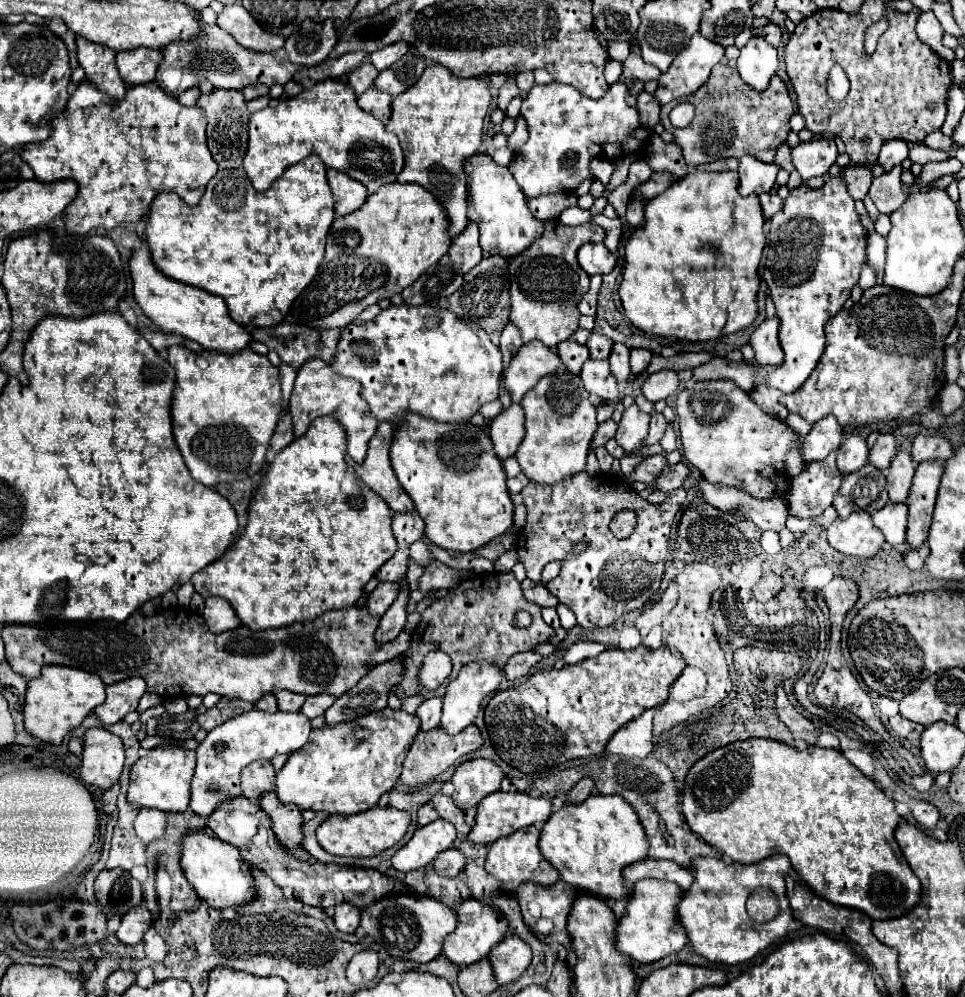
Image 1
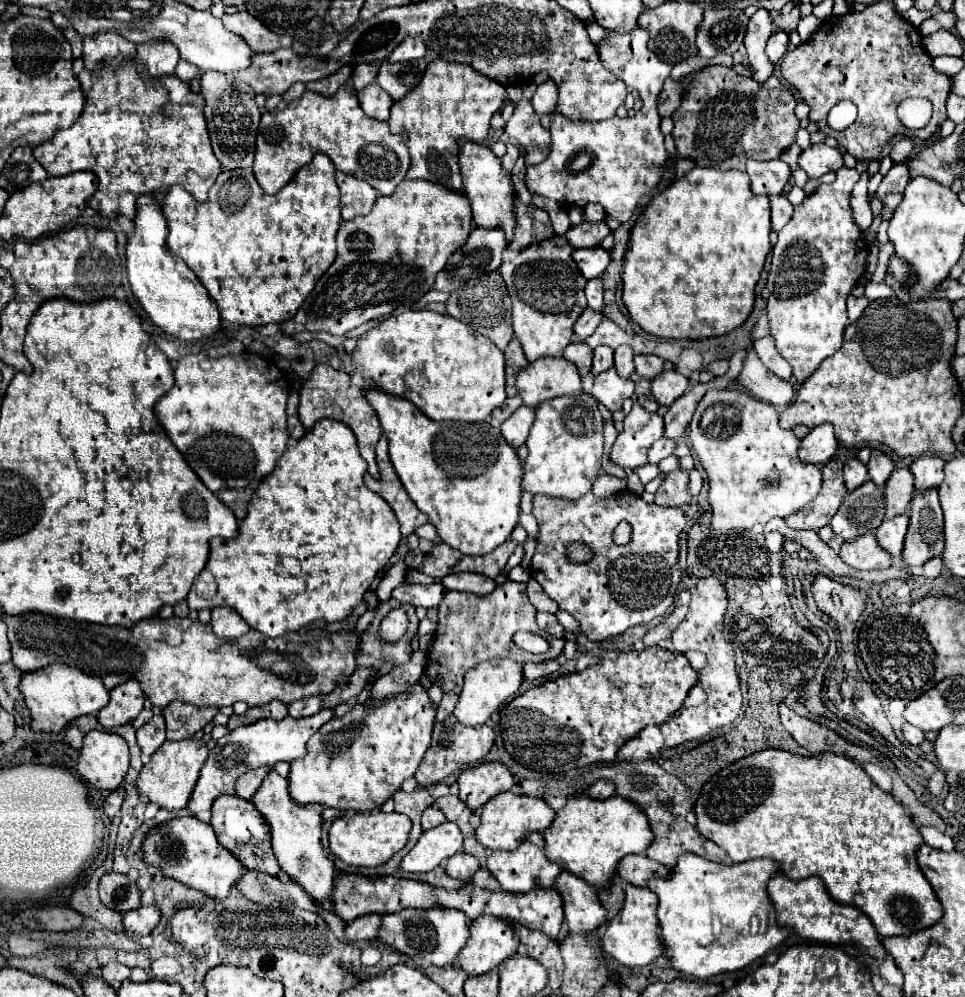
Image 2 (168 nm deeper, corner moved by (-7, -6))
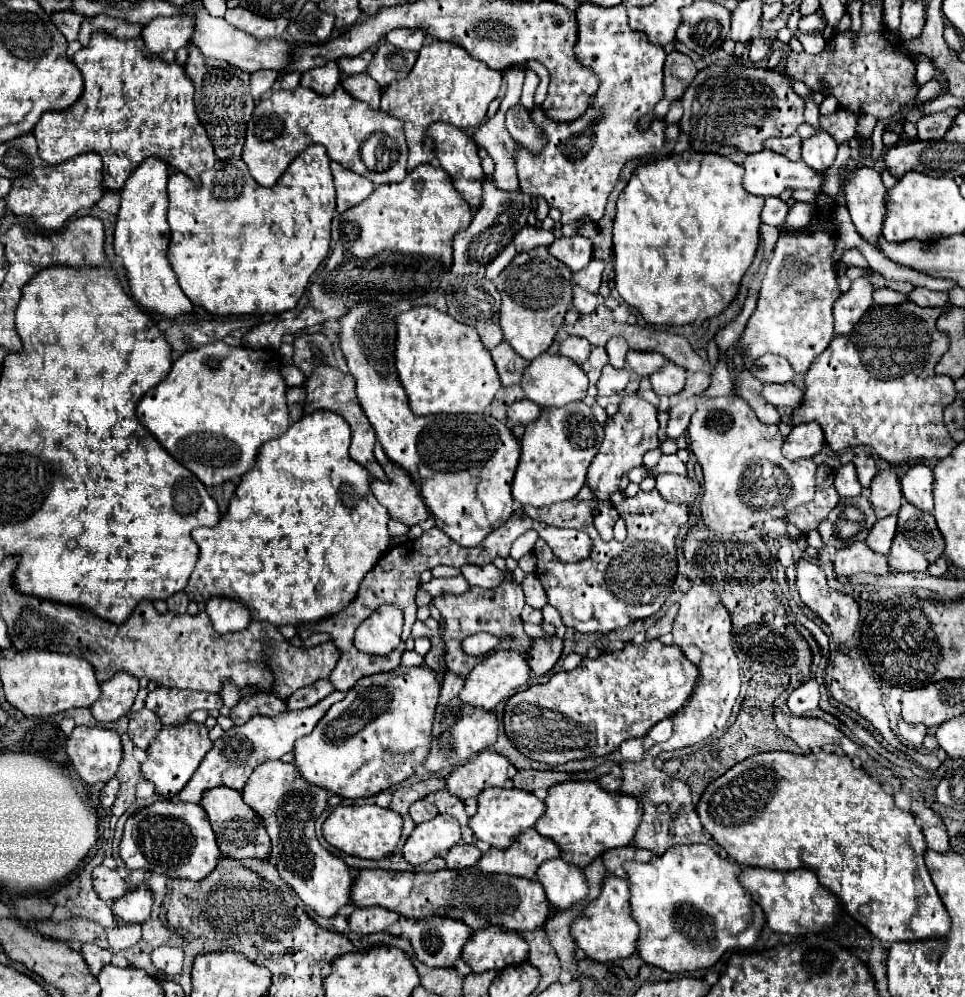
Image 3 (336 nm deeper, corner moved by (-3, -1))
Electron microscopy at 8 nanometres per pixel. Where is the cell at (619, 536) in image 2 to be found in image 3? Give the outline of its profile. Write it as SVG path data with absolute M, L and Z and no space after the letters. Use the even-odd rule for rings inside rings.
M625 395L619 411L615 417L609 417L607 423L603 425L605 429L605 437L603 437L603 445L599 449L599 453L595 455L593 465L587 469L587 481L585 485L593 491L593 497L597 501L595 513L593 513L593 525L599 531L603 541L611 541L613 539L613 525L619 519L619 513L615 511L613 503L611 503L611 493L619 491L619 481L623 475L627 475L633 467L641 467L643 465L643 455L649 449L655 449L659 445L657 439L657 409L647 403L645 399L639 399L637 395Z

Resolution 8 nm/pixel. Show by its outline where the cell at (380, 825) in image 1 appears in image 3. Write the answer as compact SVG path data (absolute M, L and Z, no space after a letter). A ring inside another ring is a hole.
M339 805L323 823L323 837L335 849L361 859L383 859L393 853L401 837L401 815L379 805Z

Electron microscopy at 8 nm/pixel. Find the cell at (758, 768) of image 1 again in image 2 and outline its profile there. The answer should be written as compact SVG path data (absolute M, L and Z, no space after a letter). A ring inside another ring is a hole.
M785 750L755 752L723 768L703 786L695 802L695 814L697 830L727 850L733 862L771 858L781 864L787 878L805 880L817 876L825 882L835 902L863 910L881 936L923 930L943 914L931 884L915 860L915 850L923 842L917 826L905 808L891 794L877 788L865 770L847 756L829 752L827 760L821 760L821 756L797 756Z

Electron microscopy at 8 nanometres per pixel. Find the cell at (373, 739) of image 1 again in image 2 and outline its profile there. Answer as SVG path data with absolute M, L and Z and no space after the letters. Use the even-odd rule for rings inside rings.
M417 686L407 694L399 694L397 698L389 698L387 702L371 702L357 704L343 718L329 720L319 728L315 738L307 744L309 752L303 758L291 762L289 770L289 794L297 804L323 804L339 810L357 810L371 812L383 806L401 786L403 780L411 778L431 744L431 730L435 722L435 706L429 702L427 692Z

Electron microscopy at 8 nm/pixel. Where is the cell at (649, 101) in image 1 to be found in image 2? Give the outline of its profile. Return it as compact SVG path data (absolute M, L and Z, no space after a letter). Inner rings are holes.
M667 80L661 94L659 94L659 100L657 100L657 108L659 108L659 116L665 118L665 116L671 116L675 112L675 106L679 106L681 102L681 86L679 82L675 80Z

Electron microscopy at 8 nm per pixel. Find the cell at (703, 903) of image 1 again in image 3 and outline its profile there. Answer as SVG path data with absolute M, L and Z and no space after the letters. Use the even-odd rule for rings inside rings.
M677 845L667 849L663 855L653 857L649 863L625 861L629 883L629 907L631 915L639 925L637 955L643 963L659 967L669 973L687 973L695 969L707 969L715 965L727 951L751 947L761 933L765 923L763 911L751 899L751 895L739 885L737 875L741 867L733 861L721 859L709 845Z

